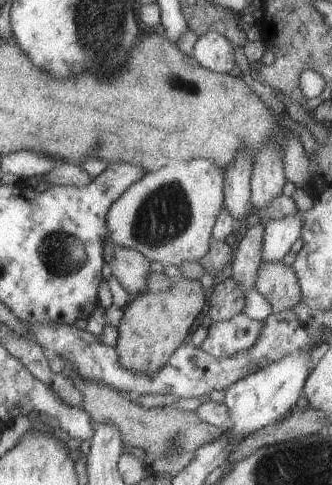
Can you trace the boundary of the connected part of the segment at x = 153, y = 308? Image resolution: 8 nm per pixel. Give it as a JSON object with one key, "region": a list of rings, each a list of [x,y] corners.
{"region":[[[184,276],[173,278],[173,287],[164,292],[145,292],[134,298],[124,309],[123,319],[119,324],[117,355],[119,365],[143,373],[153,375],[163,369],[175,350],[188,342],[195,319],[203,311],[207,303],[208,293],[201,286],[201,280],[185,279]]]}

